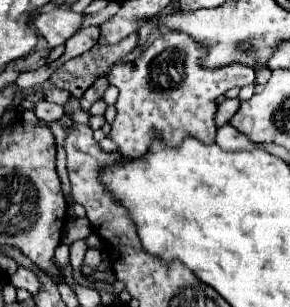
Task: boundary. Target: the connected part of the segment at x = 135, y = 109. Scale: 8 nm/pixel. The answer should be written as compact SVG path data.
M167 32L133 62L121 62L111 68L107 80L119 88L119 98L109 138L119 146L121 156L137 158L145 154L155 132L161 132L171 146L177 146L185 134L191 134L205 144L215 142L217 98L229 88L253 84L255 70L241 64L229 64L221 70L209 72L199 66L201 58L203 50L193 38L181 32Z

